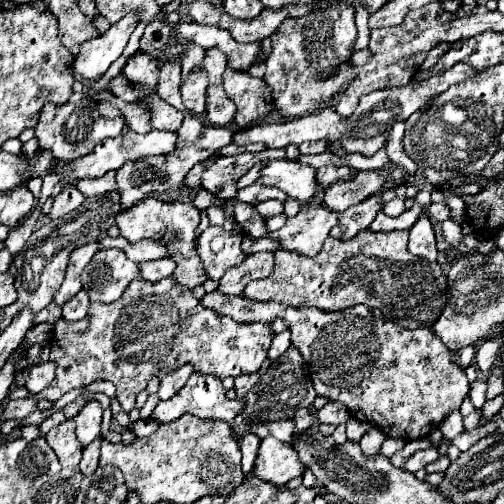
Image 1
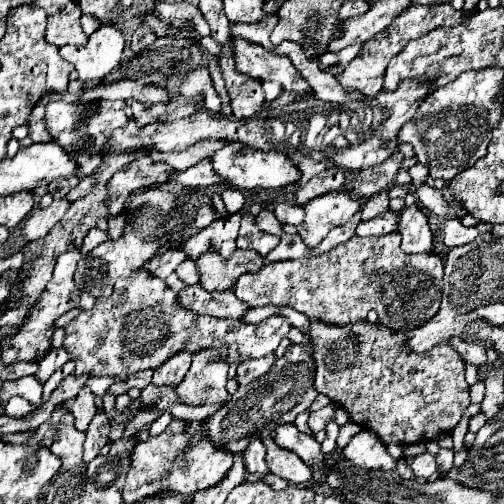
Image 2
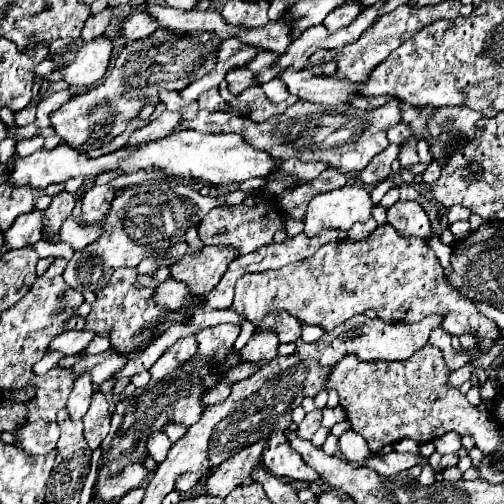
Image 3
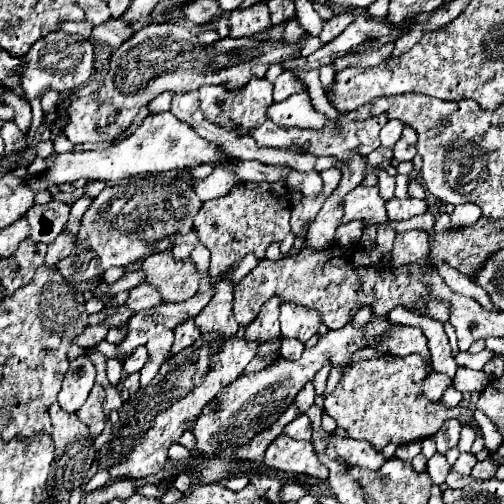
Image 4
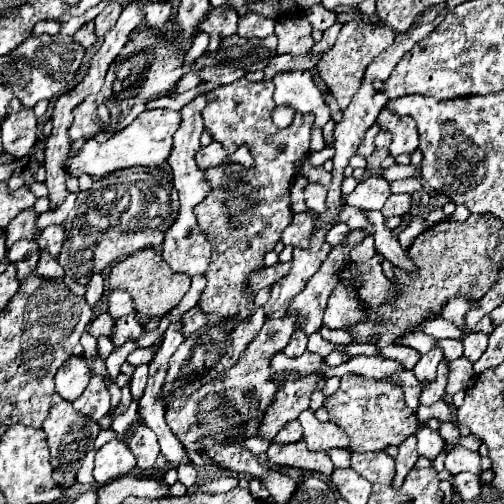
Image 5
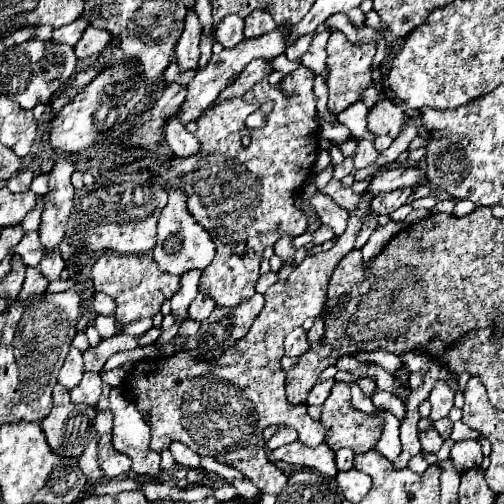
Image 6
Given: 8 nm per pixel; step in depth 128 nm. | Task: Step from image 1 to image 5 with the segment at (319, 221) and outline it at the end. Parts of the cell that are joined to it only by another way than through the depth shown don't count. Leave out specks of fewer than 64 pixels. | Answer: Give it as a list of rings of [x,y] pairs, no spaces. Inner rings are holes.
[[[372,174],[366,180],[362,180],[352,194],[346,196],[346,204],[350,208],[382,210],[388,196],[390,196],[390,182],[382,176]]]

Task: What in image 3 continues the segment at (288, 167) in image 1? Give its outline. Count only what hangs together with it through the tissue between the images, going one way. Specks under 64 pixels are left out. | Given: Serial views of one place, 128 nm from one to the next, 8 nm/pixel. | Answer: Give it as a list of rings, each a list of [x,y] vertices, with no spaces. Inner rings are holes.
[[[180,130],[172,132],[162,140],[138,146],[138,148],[122,148],[112,152],[114,168],[118,172],[134,172],[140,168],[162,168],[166,174],[184,176],[184,178],[198,178],[208,184],[242,184],[248,178],[268,178],[278,164],[274,158],[264,152],[256,150],[252,144],[238,134],[204,134],[196,130]]]

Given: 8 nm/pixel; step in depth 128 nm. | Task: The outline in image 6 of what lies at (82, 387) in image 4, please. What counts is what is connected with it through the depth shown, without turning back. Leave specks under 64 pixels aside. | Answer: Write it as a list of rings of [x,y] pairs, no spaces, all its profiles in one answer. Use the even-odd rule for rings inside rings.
[[[74,346],[70,348],[66,360],[64,360],[64,366],[60,368],[60,374],[58,374],[58,384],[62,384],[66,390],[72,390],[74,386],[80,384],[82,380],[82,374],[84,374],[84,362],[82,362],[82,352],[76,350]]]

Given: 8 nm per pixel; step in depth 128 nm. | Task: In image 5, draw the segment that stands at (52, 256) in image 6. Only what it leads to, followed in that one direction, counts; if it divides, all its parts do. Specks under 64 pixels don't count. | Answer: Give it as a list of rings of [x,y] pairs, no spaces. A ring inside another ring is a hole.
[[[62,224],[60,226],[48,226],[48,228],[44,228],[44,232],[38,238],[40,248],[46,250],[46,252],[50,252],[52,256],[60,254],[62,242],[64,242],[64,226]]]

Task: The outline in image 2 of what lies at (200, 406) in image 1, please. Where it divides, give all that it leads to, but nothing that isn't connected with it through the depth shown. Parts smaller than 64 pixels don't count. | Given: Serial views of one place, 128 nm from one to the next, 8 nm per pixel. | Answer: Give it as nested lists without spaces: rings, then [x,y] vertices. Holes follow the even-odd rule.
[[[200,352],[200,356],[194,356],[188,374],[176,388],[176,394],[180,402],[188,406],[226,404],[226,380],[228,366],[224,360],[212,362],[212,352]]]

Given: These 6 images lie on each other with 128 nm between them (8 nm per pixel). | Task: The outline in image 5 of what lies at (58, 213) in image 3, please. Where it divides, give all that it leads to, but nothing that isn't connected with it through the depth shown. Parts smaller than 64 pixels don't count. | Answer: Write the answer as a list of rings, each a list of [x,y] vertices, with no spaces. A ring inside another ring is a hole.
[[[30,208],[20,212],[20,216],[16,216],[16,220],[12,220],[12,224],[6,228],[8,232],[8,246],[12,246],[16,240],[34,240],[38,234],[38,226],[36,226],[38,214]]]

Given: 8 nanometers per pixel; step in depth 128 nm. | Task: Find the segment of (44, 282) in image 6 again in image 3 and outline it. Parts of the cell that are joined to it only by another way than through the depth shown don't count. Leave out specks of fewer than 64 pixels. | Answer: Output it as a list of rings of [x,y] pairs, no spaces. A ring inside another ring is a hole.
[[[68,218],[62,228],[60,228],[62,240],[72,244],[76,250],[86,248],[90,242],[94,242],[102,234],[102,224],[92,224],[92,226],[80,226],[74,218]]]

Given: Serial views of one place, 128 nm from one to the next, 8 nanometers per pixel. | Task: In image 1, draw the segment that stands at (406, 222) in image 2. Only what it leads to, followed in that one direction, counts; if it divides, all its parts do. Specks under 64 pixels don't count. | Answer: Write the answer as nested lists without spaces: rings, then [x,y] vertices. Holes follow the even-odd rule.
[[[422,216],[412,228],[410,228],[410,240],[408,240],[408,250],[414,256],[426,258],[428,262],[436,260],[436,238],[434,238],[434,230],[430,224],[428,216]]]

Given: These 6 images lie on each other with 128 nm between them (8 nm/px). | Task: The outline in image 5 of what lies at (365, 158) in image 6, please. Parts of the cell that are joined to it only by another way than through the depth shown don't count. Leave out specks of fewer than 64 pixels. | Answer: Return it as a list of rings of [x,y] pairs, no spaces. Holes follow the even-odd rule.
[[[372,124],[372,126],[364,132],[364,138],[362,138],[360,148],[358,148],[358,154],[360,154],[360,156],[368,158],[368,156],[376,150],[376,148],[374,148],[374,138],[376,138],[378,132],[380,132],[380,126],[378,126],[378,124]]]

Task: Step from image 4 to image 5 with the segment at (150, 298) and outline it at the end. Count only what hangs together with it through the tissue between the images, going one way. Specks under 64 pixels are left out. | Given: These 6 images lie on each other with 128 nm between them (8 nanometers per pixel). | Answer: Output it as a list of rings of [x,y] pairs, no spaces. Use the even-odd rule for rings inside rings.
[[[112,290],[106,296],[106,304],[108,304],[108,314],[112,318],[120,318],[120,316],[136,312],[136,304],[134,304],[132,296],[124,290]]]

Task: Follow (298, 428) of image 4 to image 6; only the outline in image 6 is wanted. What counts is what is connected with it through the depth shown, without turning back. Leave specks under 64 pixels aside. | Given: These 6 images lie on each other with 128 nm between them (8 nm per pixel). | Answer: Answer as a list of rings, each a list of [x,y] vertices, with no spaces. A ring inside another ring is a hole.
[[[280,428],[270,440],[268,440],[268,450],[276,450],[276,448],[280,448],[280,446],[284,446],[284,444],[290,444],[290,442],[294,442],[298,438],[298,432],[296,430],[292,430],[292,428]]]

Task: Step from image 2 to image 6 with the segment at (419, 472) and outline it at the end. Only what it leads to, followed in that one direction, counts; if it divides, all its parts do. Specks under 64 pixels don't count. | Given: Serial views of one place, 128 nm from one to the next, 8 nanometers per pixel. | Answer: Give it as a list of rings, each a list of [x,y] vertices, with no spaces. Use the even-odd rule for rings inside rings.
[[[354,214],[348,218],[348,228],[346,232],[334,242],[334,248],[330,252],[320,252],[314,256],[308,256],[296,270],[292,272],[288,284],[276,282],[274,286],[268,288],[264,294],[266,306],[256,318],[256,324],[250,328],[248,336],[240,340],[238,348],[232,348],[224,352],[220,360],[214,360],[212,364],[196,364],[196,358],[192,357],[192,352],[180,351],[170,358],[160,358],[160,366],[154,368],[152,362],[142,362],[148,364],[144,368],[132,368],[128,374],[128,380],[124,384],[124,392],[136,400],[138,410],[148,410],[150,412],[150,428],[152,428],[152,450],[164,452],[172,440],[180,440],[188,448],[192,448],[200,456],[212,456],[216,462],[232,466],[240,470],[244,476],[248,476],[262,492],[266,494],[280,494],[284,484],[288,482],[288,476],[284,476],[274,464],[268,462],[266,450],[264,450],[264,440],[262,432],[264,428],[272,424],[284,424],[294,430],[298,430],[300,442],[309,446],[316,447],[324,442],[326,438],[326,428],[312,420],[308,416],[306,406],[292,406],[286,400],[284,392],[284,378],[286,372],[280,368],[280,360],[284,356],[284,338],[288,332],[292,332],[296,326],[302,326],[302,322],[310,316],[318,316],[324,306],[326,306],[326,284],[332,276],[332,270],[336,264],[352,250],[354,238],[356,238],[356,228],[360,228],[360,214]]]

